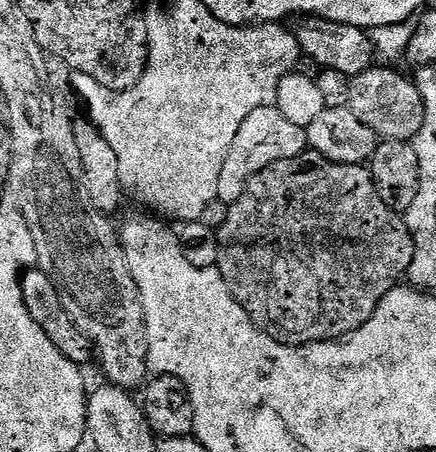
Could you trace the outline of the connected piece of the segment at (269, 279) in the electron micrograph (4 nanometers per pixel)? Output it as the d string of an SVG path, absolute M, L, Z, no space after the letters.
M312 149L267 165L251 177L245 199L233 207L233 215L229 215L225 231L221 231L221 267L225 267L229 283L233 282L233 291L249 311L254 311L252 314L257 323L270 331L281 331L281 340L294 345L332 341L337 339L337 332L357 327L357 323L373 311L377 295L381 295L393 279L406 276L411 264L412 235L406 220L397 211L392 213L389 223L391 227L399 225L399 237L383 237L389 225L369 229L363 223L365 209L353 215L349 209L341 209L341 213L349 217L349 225L347 231L341 229L343 237L335 237L339 235L339 229L335 229L333 223L335 201L331 201L331 197L335 197L335 179L317 177L327 173L335 175L335 165Z

